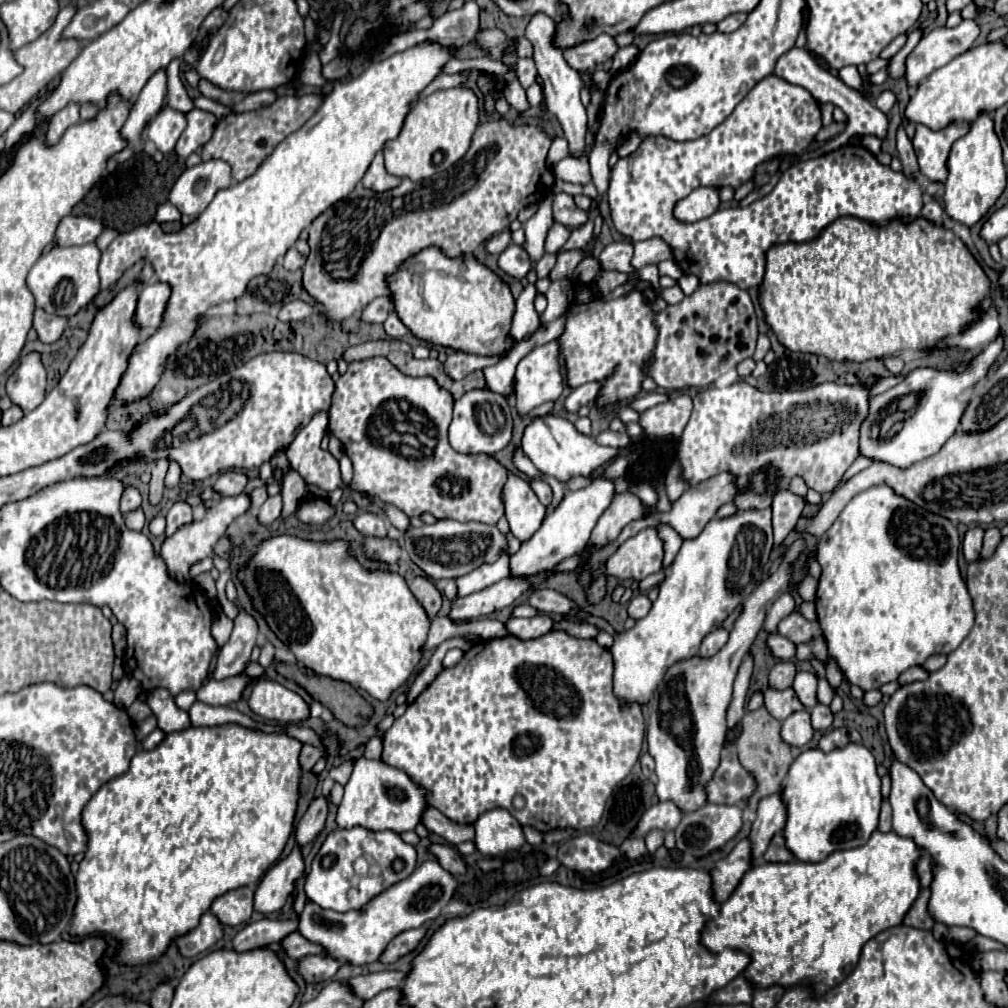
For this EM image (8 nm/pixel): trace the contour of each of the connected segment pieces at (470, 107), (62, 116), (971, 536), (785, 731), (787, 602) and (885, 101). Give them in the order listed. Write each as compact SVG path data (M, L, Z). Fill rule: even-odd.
M469 87L439 89L419 99L415 107L411 107L399 137L387 141L383 147L387 171L395 177L409 177L411 181L423 181L435 173L447 171L471 147L479 117L479 97Z
M67 103L61 111L57 111L49 119L49 131L47 131L47 143L57 143L63 135L63 131L79 121L79 103Z
M981 527L969 529L963 537L963 555L965 555L965 559L975 561L981 553L981 545L983 545L983 529Z
M803 709L803 711L795 711L793 715L789 715L783 721L781 735L783 735L783 741L789 743L791 747L803 747L805 743L809 743L813 737L809 711Z
M784 593L773 603L769 611L767 612L764 622L764 629L771 633L776 630L779 622L786 616L792 613L795 608L795 601L790 593Z
M883 91L879 97L877 97L877 103L875 103L883 113L889 113L895 105L895 95L891 91Z

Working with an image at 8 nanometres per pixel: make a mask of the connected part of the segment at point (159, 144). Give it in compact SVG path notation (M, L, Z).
M163 107L149 123L147 137L155 143L155 147L163 153L173 151L177 139L187 127L187 117L181 111L175 111L171 107Z

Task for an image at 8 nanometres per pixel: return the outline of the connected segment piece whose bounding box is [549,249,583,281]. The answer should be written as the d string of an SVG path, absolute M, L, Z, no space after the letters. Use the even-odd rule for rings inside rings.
M577 249L577 251L563 251L563 253L559 253L557 263L555 263L555 267L551 269L549 279L551 279L551 281L569 279L569 277L573 275L577 263L581 261L581 257L583 257L583 251L579 251L579 249Z

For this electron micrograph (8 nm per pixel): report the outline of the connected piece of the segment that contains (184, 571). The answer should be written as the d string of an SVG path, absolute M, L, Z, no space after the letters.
M241 493L241 495L237 495L237 497L225 497L225 499L221 499L217 505L213 505L213 507L209 509L209 513L207 513L207 517L205 517L203 521L189 523L187 527L181 527L175 535L167 537L167 539L163 541L161 553L163 553L163 559L165 559L167 569L171 571L171 575L175 575L175 579L187 579L187 581L191 581L191 577L189 577L189 567L191 567L193 563L209 557L211 551L213 551L213 545L223 537L227 525L229 525L235 517L243 515L249 507L251 507L251 495L247 495L247 493Z

